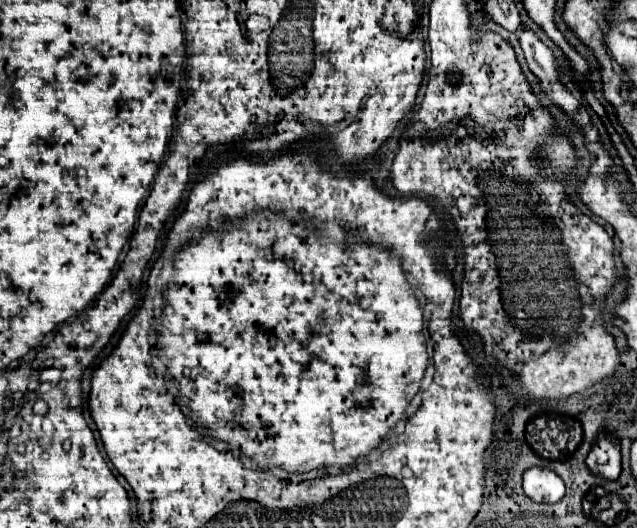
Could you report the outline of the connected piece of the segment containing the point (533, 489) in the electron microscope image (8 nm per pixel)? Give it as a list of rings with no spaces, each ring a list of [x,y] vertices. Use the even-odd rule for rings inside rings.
[[[533,466],[523,474],[523,490],[535,502],[553,504],[563,498],[565,484],[553,470]]]

